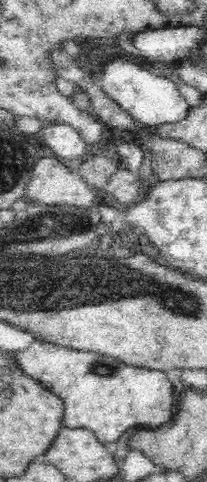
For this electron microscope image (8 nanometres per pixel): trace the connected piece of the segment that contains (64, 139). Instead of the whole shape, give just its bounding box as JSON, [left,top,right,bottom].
[40,123,87,161]

